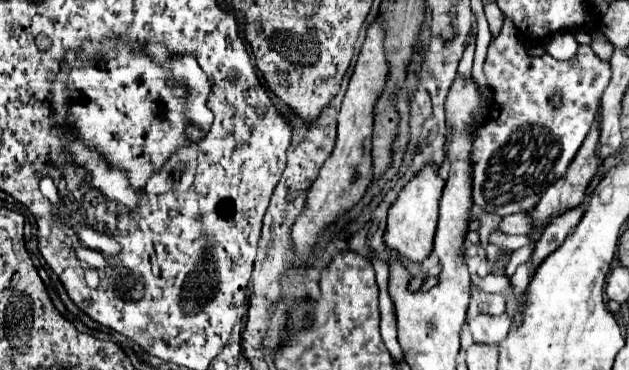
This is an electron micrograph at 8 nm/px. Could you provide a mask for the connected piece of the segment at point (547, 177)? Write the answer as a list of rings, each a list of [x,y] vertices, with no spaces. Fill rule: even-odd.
[[[504,19],[504,27],[500,35],[490,43],[488,57],[484,61],[484,75],[488,79],[488,85],[494,93],[488,121],[478,131],[478,137],[474,141],[474,203],[480,205],[488,213],[496,215],[512,215],[512,213],[526,213],[534,209],[544,195],[544,189],[552,185],[556,179],[564,177],[568,165],[576,157],[584,137],[588,135],[602,93],[608,87],[610,81],[610,63],[602,61],[588,45],[578,47],[578,57],[572,61],[556,61],[550,55],[542,57],[530,57],[522,37],[518,35],[512,21]],[[554,91],[562,91],[562,107],[552,109],[548,105],[548,95]]]

